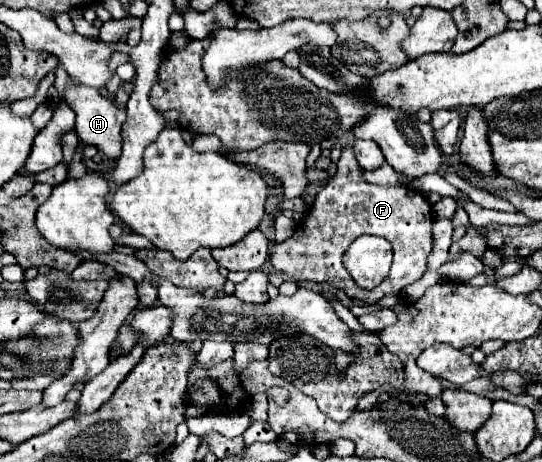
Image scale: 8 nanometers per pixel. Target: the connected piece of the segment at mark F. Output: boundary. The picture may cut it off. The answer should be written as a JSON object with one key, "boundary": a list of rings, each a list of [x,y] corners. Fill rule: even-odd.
{"boundary":[[[351,145],[343,147],[341,157],[337,161],[337,175],[333,179],[329,179],[329,183],[317,193],[309,215],[299,225],[299,231],[303,231],[303,235],[293,235],[285,243],[275,243],[273,245],[271,263],[277,271],[289,275],[293,281],[297,281],[297,279],[307,279],[307,281],[315,281],[315,283],[327,281],[327,283],[343,289],[349,297],[363,299],[367,303],[373,303],[375,299],[379,299],[387,293],[399,295],[399,291],[403,287],[417,281],[427,271],[427,257],[431,255],[431,249],[433,249],[433,239],[431,239],[433,211],[431,211],[431,205],[429,205],[427,197],[419,191],[413,191],[413,189],[401,187],[401,185],[373,185],[373,183],[367,183],[363,179],[363,173],[365,171],[361,169],[361,165],[357,163],[357,159],[353,155],[353,147]],[[363,233],[385,237],[393,245],[393,253],[395,253],[393,267],[391,267],[391,273],[389,273],[387,281],[383,285],[379,285],[375,291],[361,291],[353,283],[353,279],[349,279],[349,271],[343,267],[343,253]]]}

